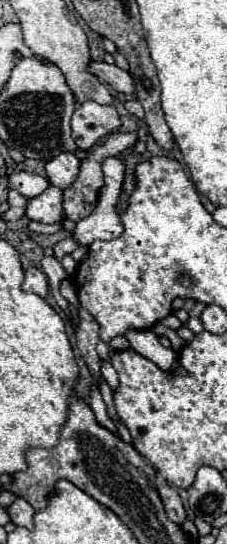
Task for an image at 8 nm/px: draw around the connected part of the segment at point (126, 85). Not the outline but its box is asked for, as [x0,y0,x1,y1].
[87,60,135,94]

